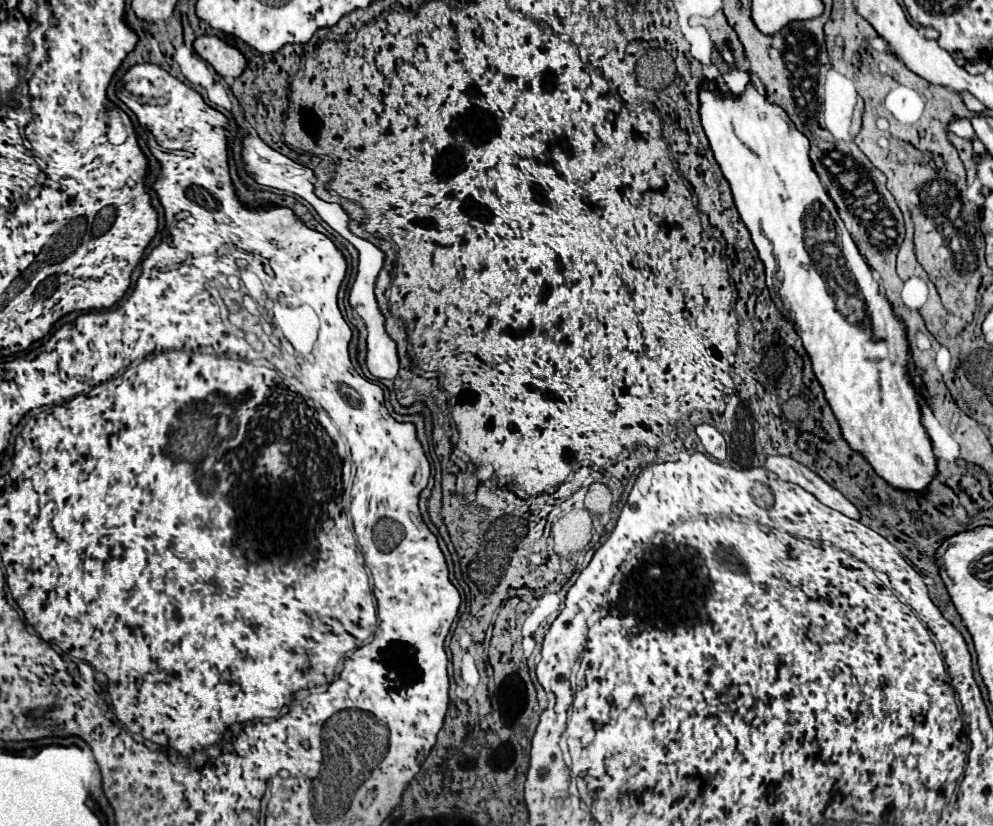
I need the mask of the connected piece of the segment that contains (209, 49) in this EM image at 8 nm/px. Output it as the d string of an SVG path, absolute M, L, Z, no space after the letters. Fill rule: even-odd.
M198 36L194 40L194 52L224 78L238 78L246 68L246 58L216 36Z

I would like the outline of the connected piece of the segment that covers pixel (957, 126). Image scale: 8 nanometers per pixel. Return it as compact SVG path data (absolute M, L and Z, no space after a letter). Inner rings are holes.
M952 120L950 122L950 132L954 132L956 136L964 138L964 140L974 140L976 138L976 132L972 128L972 124L968 120Z

